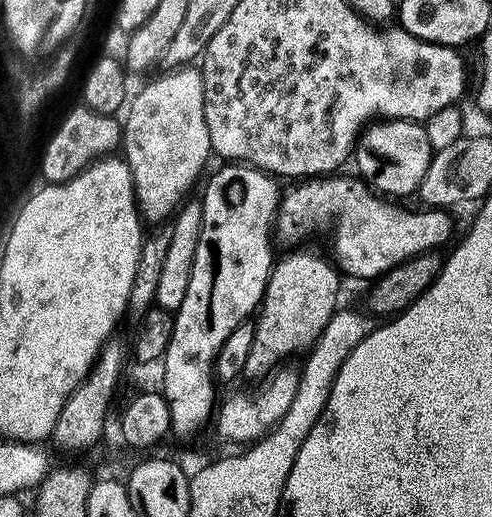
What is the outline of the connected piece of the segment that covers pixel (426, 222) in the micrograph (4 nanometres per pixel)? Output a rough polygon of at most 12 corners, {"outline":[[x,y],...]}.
{"outline":[[362,178],[282,192],[287,245],[335,223],[334,262],[374,281],[450,244],[443,209],[406,215]]}

